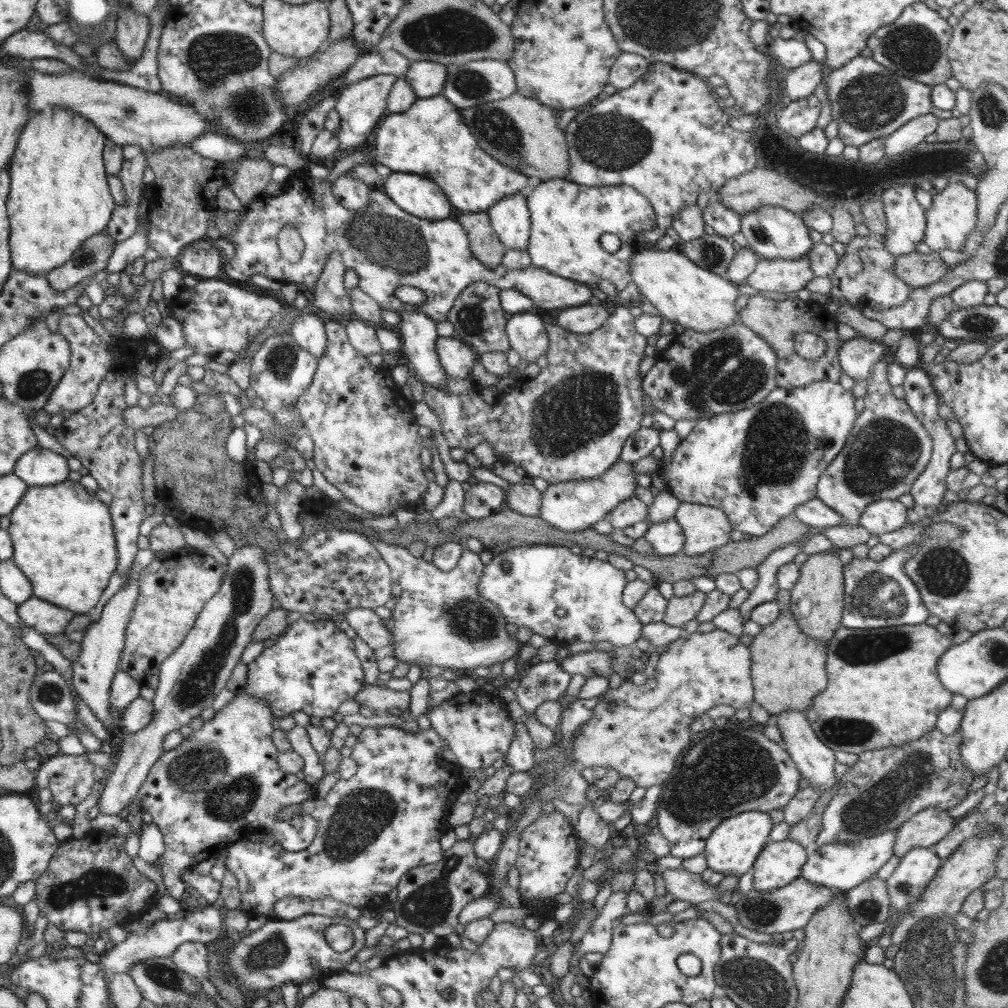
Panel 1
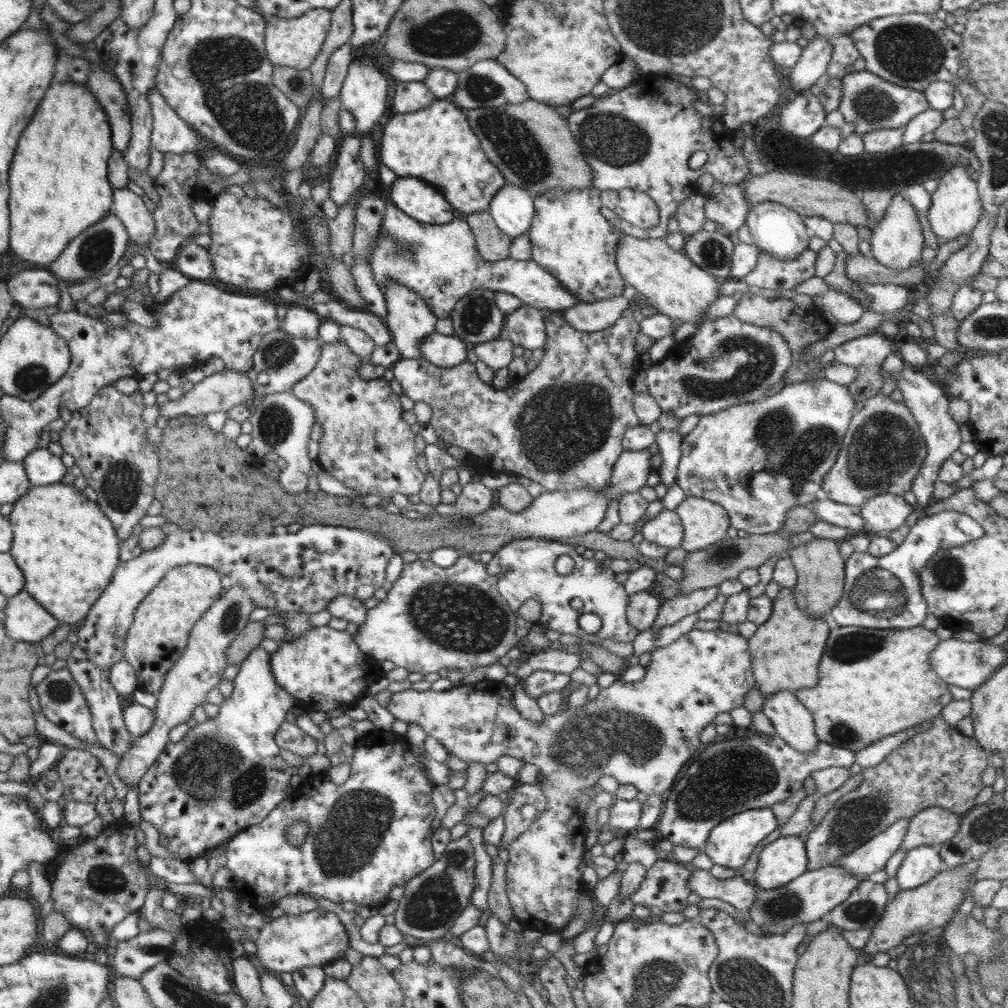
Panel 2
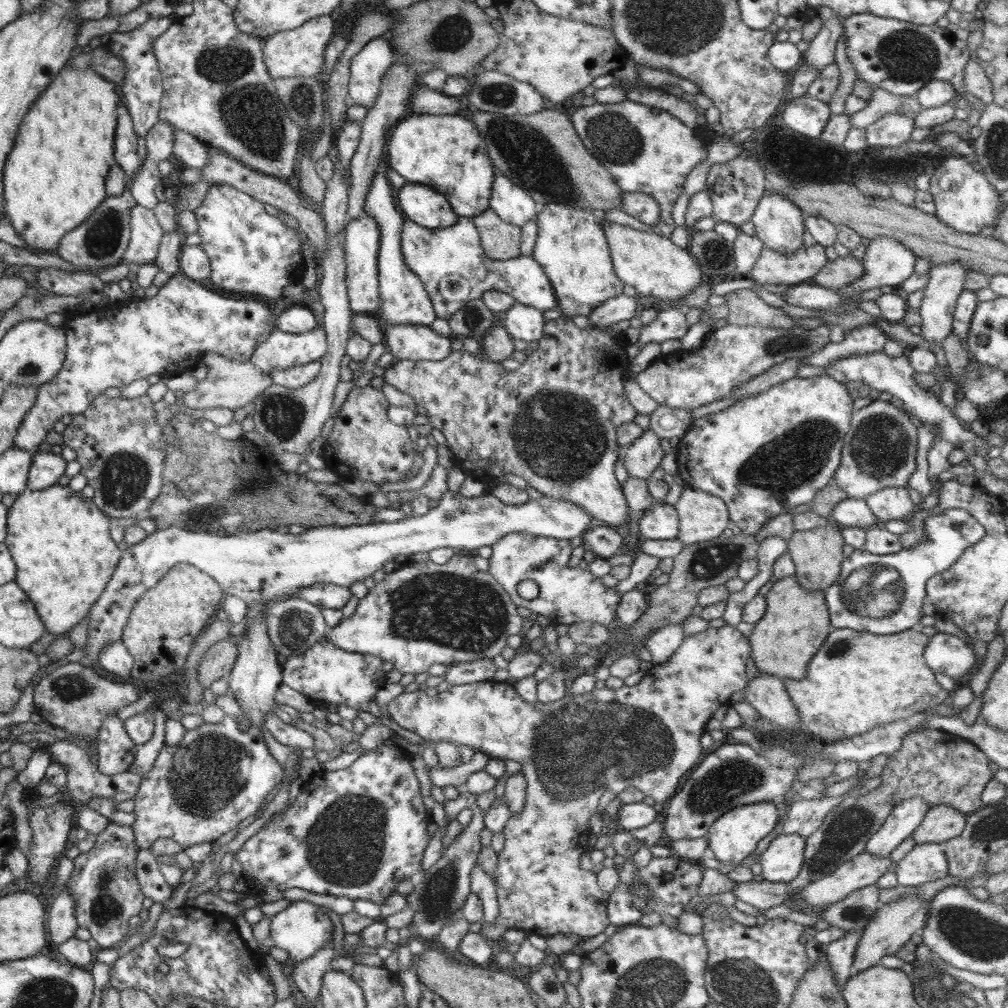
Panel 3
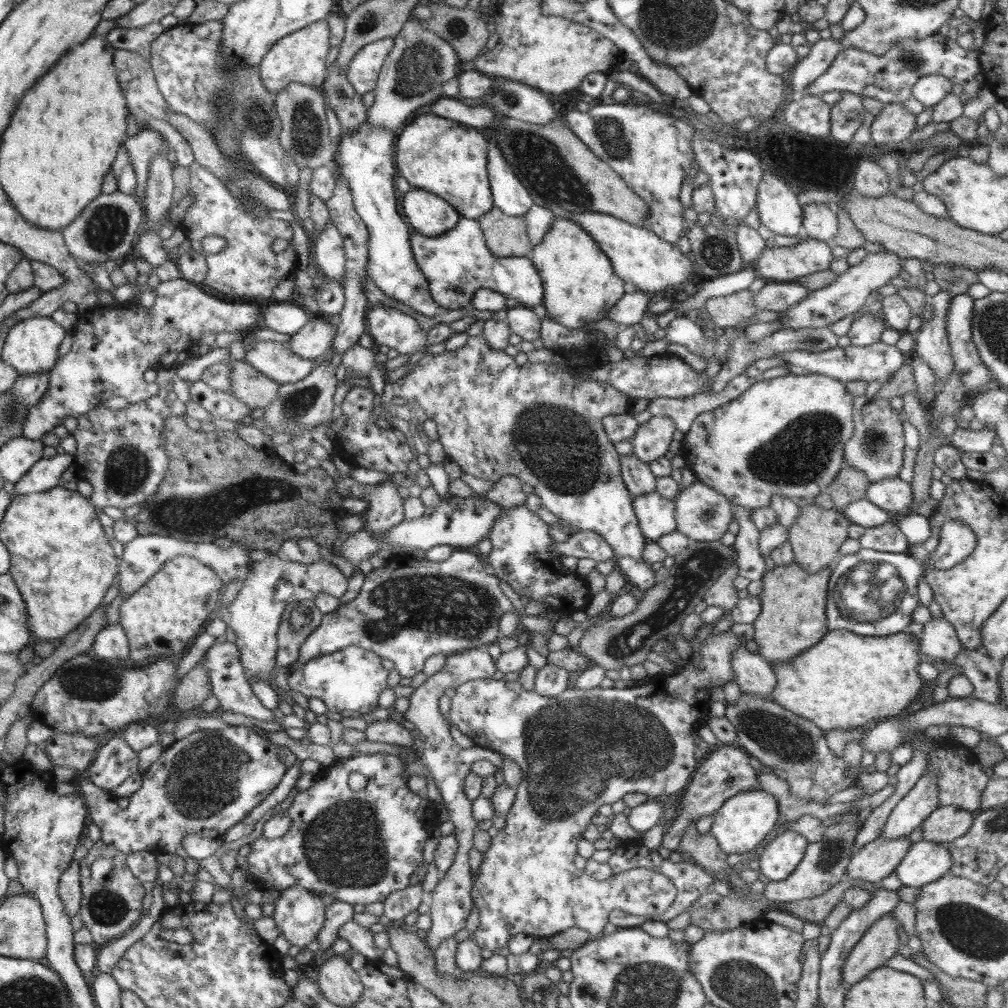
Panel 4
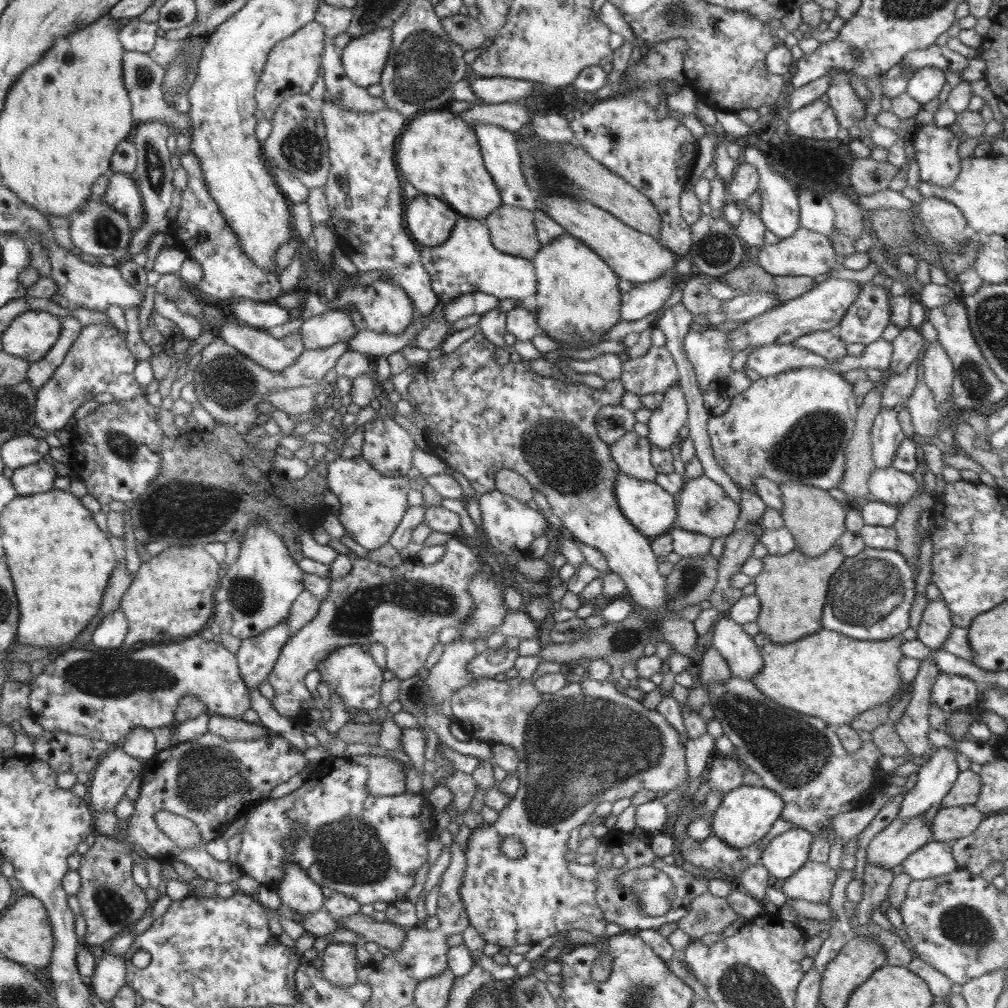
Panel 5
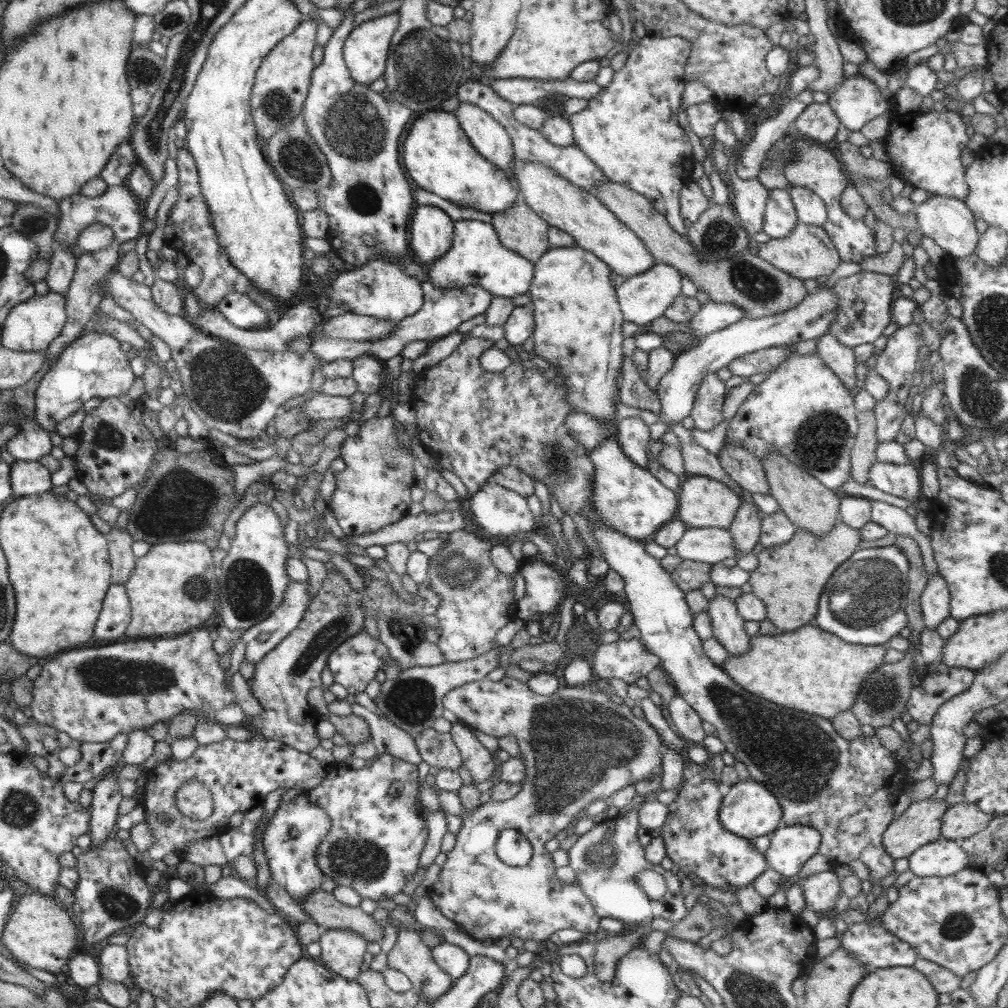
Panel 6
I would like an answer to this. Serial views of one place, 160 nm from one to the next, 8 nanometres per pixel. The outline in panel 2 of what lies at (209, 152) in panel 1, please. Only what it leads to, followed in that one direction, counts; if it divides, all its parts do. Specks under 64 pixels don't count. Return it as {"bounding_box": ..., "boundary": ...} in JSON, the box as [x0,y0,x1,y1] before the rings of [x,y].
{"bounding_box":[148,86,212,153],"boundary":[[[156,86],[148,91],[150,112],[153,116],[151,146],[160,152],[186,153],[201,152],[212,147],[176,114],[166,100],[158,93]]]}

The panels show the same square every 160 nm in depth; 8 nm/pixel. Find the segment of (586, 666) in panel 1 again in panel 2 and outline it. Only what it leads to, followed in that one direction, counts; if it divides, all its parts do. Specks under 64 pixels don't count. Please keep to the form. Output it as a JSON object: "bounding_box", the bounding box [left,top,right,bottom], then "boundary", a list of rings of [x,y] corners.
{"bounding_box":[515,649,582,679],"boundary":[[[547,649],[545,652],[534,652],[523,660],[515,673],[518,679],[528,678],[536,670],[546,670],[560,674],[569,674],[580,668],[582,656],[568,654],[562,650]]]}

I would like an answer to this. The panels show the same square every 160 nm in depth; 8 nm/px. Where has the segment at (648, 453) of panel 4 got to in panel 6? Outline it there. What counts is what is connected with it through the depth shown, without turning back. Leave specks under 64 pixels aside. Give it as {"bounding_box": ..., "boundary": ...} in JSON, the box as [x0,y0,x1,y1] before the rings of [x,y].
{"bounding_box":[655,288,836,428],"boundary":[[[831,288],[818,289],[818,291],[814,289],[794,308],[777,312],[772,316],[762,316],[756,319],[742,318],[734,324],[708,333],[697,342],[695,347],[682,350],[675,357],[672,368],[661,378],[655,390],[661,400],[662,422],[670,428],[669,423],[680,424],[682,419],[691,413],[697,388],[709,372],[717,372],[720,368],[728,366],[734,359],[750,354],[750,352],[774,346],[793,345],[826,334],[830,324],[836,320],[836,299]]]}

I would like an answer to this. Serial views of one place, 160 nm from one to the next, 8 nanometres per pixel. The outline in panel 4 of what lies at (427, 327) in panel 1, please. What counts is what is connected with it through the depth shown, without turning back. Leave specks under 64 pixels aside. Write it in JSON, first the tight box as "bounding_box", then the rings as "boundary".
{"bounding_box":[331,121,439,318],"boundary":[[[364,121],[353,133],[342,133],[337,144],[336,164],[331,168],[335,176],[342,175],[348,182],[354,208],[367,226],[367,276],[374,280],[374,284],[384,294],[400,300],[420,315],[432,318],[439,313],[439,306],[430,294],[427,278],[415,261],[411,249],[412,228],[400,211],[400,195],[395,185],[398,172],[392,144],[392,131],[373,127]]]}

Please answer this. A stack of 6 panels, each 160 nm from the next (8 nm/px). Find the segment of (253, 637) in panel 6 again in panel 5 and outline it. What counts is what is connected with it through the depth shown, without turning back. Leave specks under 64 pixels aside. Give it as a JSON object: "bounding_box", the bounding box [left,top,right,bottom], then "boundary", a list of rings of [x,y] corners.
{"bounding_box":[236,617,289,688],"boundary":[[[288,617],[252,640],[242,641],[236,656],[242,680],[249,688],[257,688],[267,679],[289,639]]]}

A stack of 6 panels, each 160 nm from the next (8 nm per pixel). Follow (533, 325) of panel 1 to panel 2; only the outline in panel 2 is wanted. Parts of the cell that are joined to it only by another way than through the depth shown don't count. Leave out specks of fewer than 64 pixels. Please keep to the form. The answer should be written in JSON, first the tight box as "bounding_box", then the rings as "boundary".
{"bounding_box":[504,305,547,354],"boundary":[[[527,305],[508,313],[504,323],[504,335],[516,346],[523,346],[527,354],[543,348],[547,336],[541,310]]]}

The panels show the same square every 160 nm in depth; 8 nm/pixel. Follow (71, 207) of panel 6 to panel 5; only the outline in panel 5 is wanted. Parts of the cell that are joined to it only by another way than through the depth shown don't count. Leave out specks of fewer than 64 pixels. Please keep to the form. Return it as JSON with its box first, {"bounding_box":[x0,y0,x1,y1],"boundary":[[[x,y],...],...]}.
{"bounding_box":[101,173,145,232],"boundary":[[[114,173],[108,178],[109,187],[101,202],[121,212],[133,232],[138,230],[145,219],[145,212],[136,178],[126,173]]]}

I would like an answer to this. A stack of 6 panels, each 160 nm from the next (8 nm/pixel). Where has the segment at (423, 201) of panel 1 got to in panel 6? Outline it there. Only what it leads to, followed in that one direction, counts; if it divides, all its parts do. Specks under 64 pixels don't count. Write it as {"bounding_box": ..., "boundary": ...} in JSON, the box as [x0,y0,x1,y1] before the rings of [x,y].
{"bounding_box":[408,205,455,268],"boundary":[[[417,205],[408,224],[412,258],[426,268],[452,246],[455,221],[439,207]]]}

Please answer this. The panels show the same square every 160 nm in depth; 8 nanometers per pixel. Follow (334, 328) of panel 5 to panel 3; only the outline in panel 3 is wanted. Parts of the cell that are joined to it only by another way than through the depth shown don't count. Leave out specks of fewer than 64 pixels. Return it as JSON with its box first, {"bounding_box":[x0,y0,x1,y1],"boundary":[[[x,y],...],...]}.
{"bounding_box":[249,325,327,375],"boundary":[[[321,325],[302,334],[278,330],[255,348],[249,361],[269,375],[274,369],[319,361],[327,348],[327,336]]]}

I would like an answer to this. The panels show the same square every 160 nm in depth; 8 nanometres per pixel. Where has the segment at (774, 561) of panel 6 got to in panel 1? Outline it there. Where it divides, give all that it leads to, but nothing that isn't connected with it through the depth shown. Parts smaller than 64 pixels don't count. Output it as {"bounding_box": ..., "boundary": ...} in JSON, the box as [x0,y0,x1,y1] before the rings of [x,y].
{"bounding_box":[749,609,827,716],"boundary":[[[784,609],[772,624],[763,627],[749,646],[754,700],[771,716],[787,710],[804,712],[827,687],[826,645],[808,637],[801,631],[792,611]]]}

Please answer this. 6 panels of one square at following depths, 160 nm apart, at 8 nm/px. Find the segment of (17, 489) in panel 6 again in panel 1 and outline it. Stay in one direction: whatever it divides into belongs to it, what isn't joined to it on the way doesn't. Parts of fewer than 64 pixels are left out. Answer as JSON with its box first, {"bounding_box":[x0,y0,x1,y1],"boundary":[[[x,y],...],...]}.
{"bounding_box":[13,446,70,487],"boundary":[[[36,446],[16,461],[13,472],[29,487],[47,487],[64,482],[70,474],[68,458]]]}

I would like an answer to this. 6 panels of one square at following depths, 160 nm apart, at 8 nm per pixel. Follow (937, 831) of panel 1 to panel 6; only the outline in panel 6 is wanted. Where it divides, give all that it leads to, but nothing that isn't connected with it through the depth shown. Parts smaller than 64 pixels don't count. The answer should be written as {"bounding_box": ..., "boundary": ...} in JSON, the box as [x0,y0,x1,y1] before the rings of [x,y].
{"bounding_box":[941,801,993,842],"boundary":[[[965,801],[950,805],[942,817],[941,836],[959,842],[984,830],[993,816]]]}

